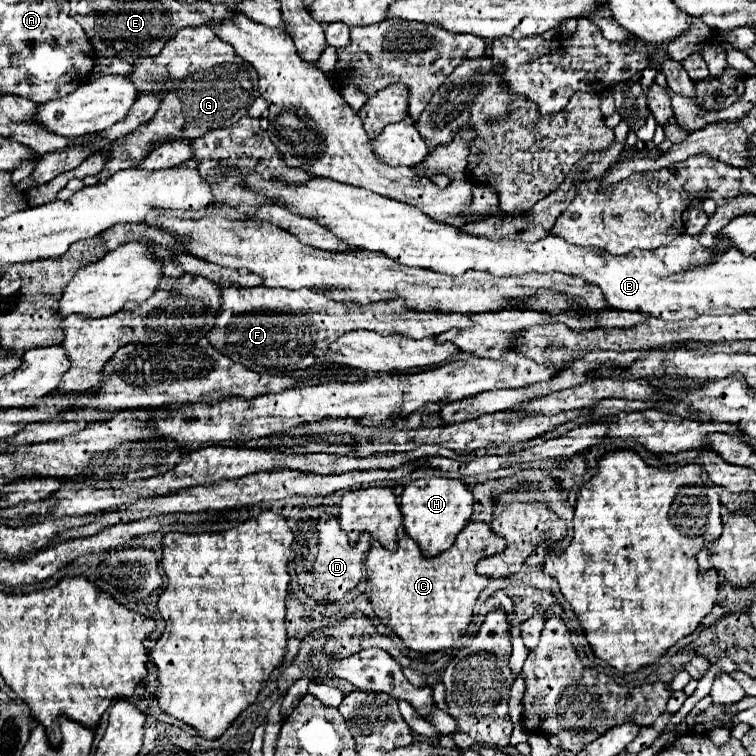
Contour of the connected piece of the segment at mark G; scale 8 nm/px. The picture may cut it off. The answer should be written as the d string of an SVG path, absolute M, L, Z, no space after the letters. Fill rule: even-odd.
M209 26L181 28L173 40L167 40L163 52L153 58L137 60L129 76L133 76L133 84L137 84L139 94L161 92L161 106L149 122L137 126L137 130L133 130L129 136L113 142L113 148L109 148L107 154L107 162L99 172L99 182L107 180L117 170L139 166L157 144L179 138L195 140L215 128L233 126L247 114L249 106L259 96L255 68L243 62L229 44L213 36ZM167 80L171 80L169 90L161 86Z

